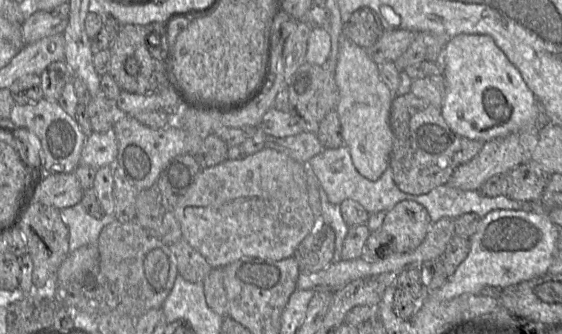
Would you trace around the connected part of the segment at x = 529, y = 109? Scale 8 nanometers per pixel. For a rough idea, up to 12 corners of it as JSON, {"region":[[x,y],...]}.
{"region":[[491,36],[450,38],[440,111],[487,142],[540,116]]}

